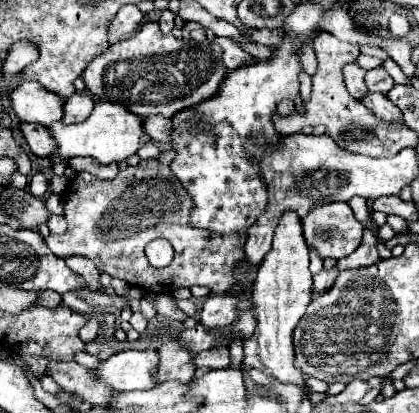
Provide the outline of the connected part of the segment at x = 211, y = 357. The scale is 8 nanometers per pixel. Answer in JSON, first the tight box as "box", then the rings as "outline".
{"box":[195,348,231,368],"outline":[[[229,348],[223,350],[207,350],[195,356],[197,366],[207,366],[207,368],[227,368],[231,364],[231,352]]]}

